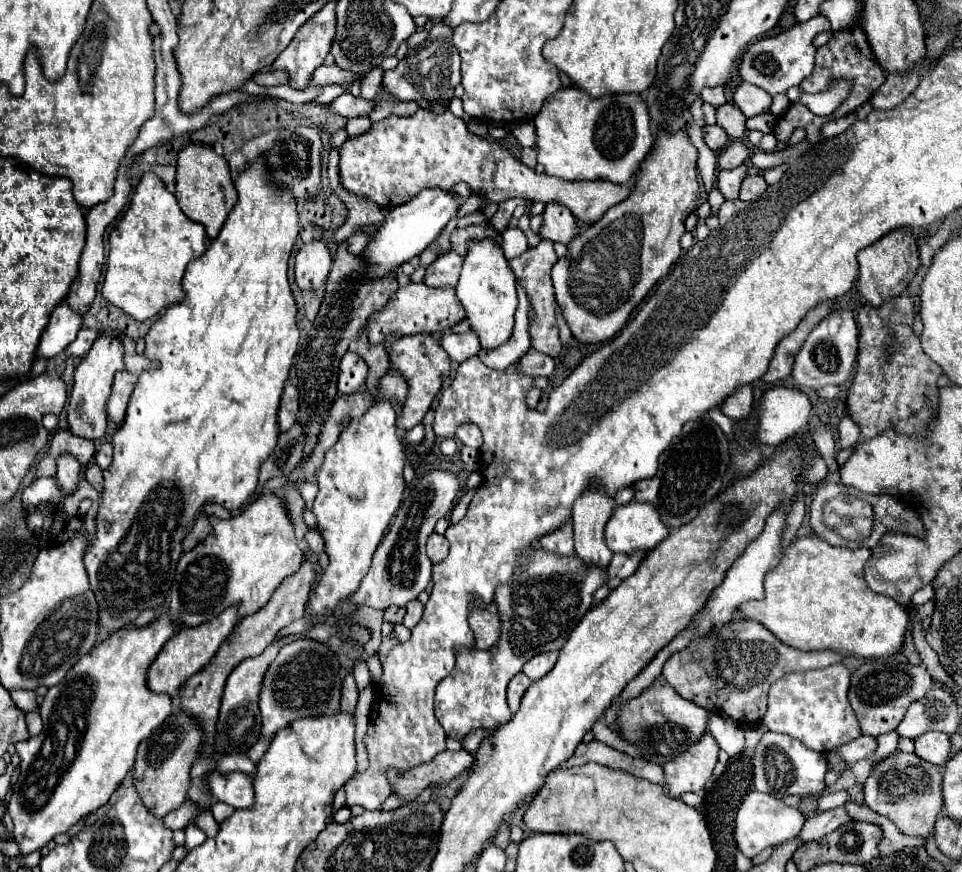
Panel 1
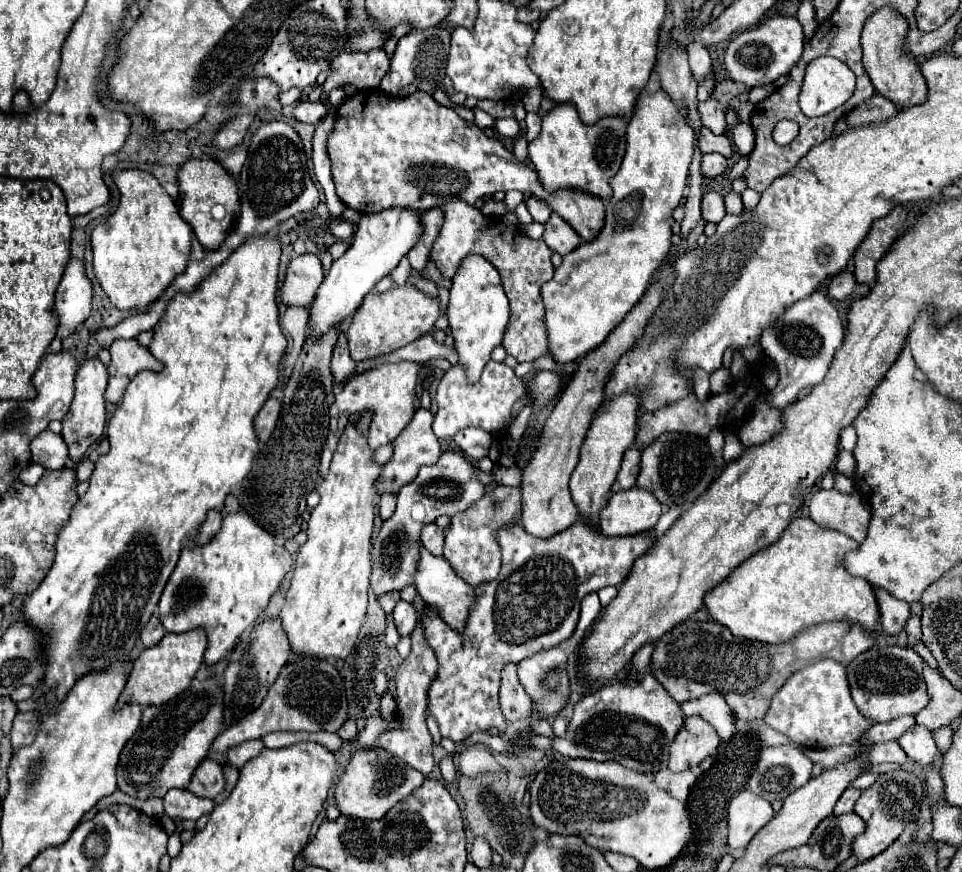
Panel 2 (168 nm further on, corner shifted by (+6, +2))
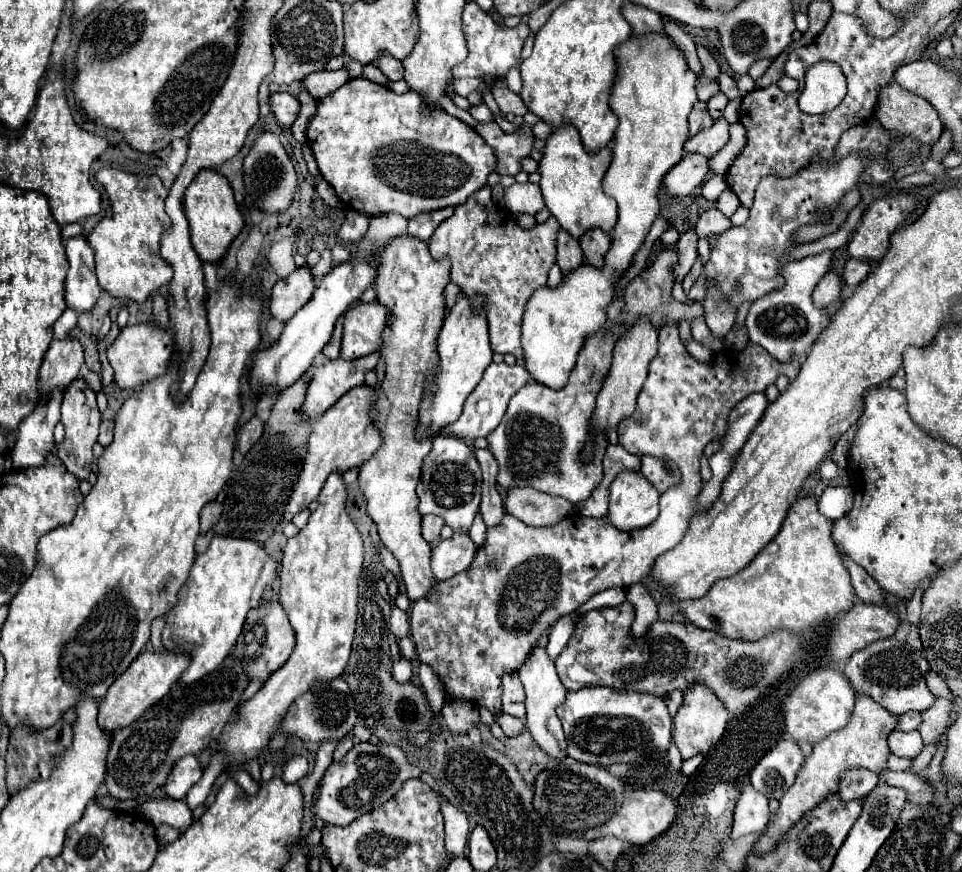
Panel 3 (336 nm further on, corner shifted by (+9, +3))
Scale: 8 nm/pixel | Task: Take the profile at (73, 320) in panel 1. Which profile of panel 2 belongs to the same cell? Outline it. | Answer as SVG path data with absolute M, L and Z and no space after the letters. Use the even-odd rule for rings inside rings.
M72 257L56 289L54 313L58 319L56 325L58 339L66 339L76 331L80 323L88 319L90 303L92 303L92 285L90 279L86 277L84 261Z

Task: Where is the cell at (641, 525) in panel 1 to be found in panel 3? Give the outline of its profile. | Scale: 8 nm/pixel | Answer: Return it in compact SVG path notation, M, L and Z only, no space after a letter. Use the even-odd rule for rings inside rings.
M623 470L611 484L607 518L619 530L649 526L659 516L659 492L639 472Z

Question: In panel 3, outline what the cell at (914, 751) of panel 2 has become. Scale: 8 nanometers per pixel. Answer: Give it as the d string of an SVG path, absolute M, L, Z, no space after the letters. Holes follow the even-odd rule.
M893 730L887 738L887 744L889 744L891 754L901 756L901 758L915 758L923 750L923 742L921 742L921 736L917 730L913 730L913 732Z

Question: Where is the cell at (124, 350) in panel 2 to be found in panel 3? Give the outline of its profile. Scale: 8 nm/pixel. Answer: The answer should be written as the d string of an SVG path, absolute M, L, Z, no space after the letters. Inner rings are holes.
M141 322L135 326L125 326L117 340L107 348L109 362L115 370L115 382L121 388L133 388L145 382L151 382L159 376L163 376L169 368L169 360L173 356L175 340L169 334L169 330L153 324L153 322Z

